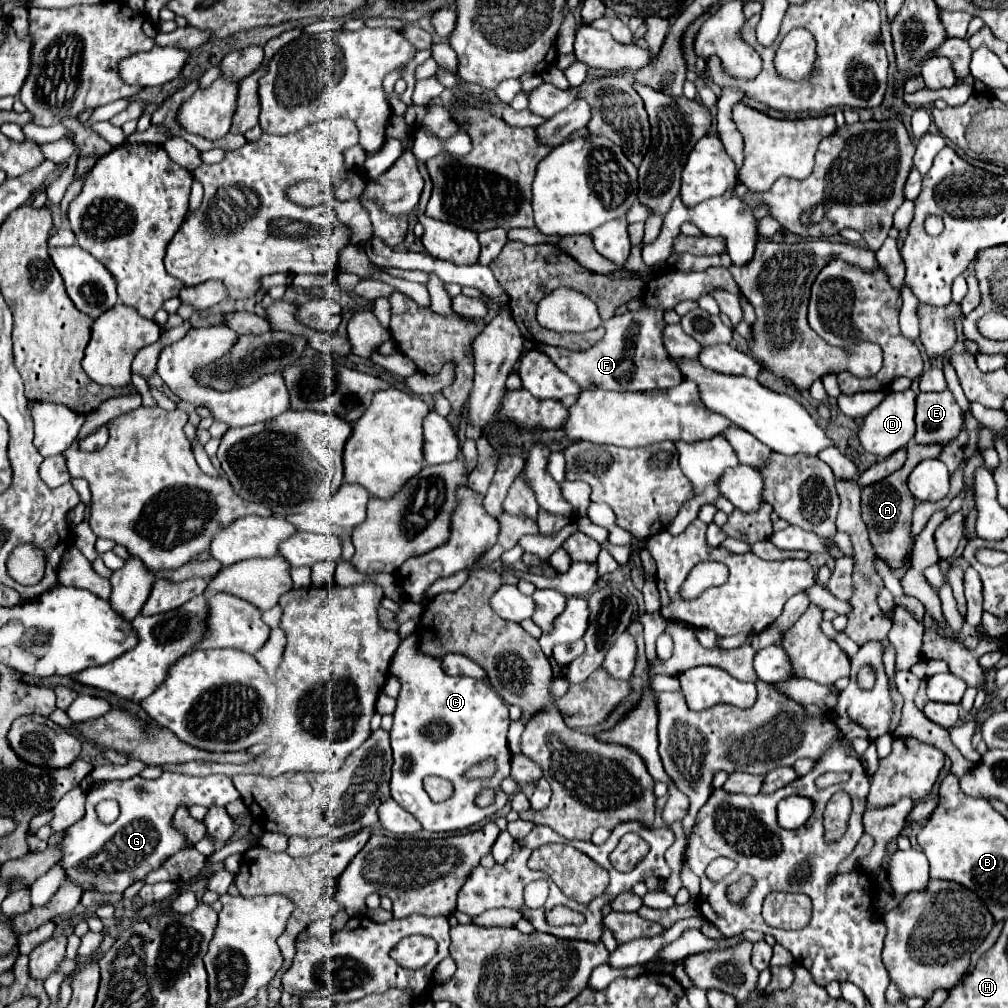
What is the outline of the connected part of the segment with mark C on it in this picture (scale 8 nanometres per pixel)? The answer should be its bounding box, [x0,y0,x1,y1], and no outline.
[390,633,512,831]

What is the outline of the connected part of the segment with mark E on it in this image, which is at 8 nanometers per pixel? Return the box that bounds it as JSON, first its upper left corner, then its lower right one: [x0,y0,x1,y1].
[916,391,962,443]

